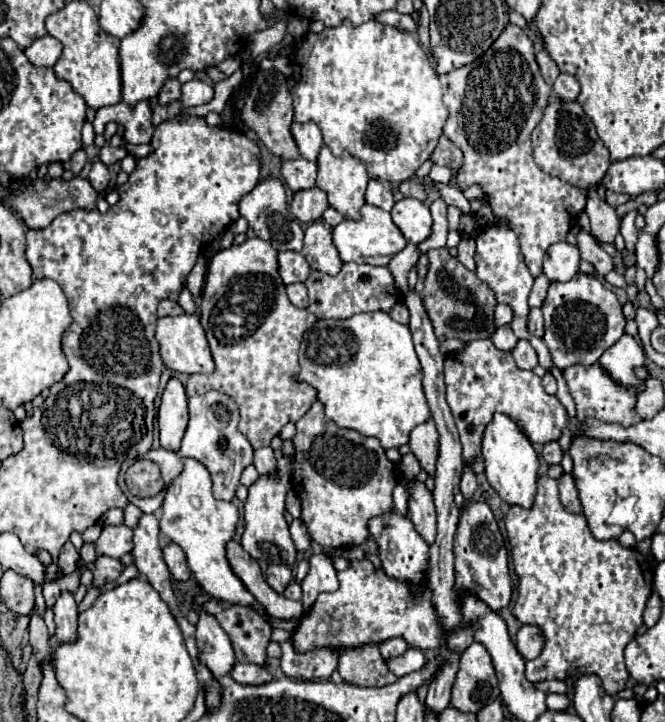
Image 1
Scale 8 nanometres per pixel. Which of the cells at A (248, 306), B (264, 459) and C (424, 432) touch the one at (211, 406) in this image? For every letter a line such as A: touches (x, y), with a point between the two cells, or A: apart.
A: touches (238, 410)
B: touches (252, 456)
C: apart

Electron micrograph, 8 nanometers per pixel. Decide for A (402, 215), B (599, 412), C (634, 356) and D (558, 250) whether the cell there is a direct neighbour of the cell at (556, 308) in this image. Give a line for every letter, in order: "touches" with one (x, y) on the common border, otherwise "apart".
A: apart
B: touches (579, 363)
C: touches (609, 347)
D: touches (565, 281)

